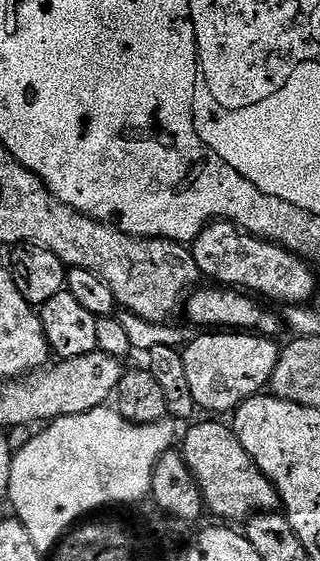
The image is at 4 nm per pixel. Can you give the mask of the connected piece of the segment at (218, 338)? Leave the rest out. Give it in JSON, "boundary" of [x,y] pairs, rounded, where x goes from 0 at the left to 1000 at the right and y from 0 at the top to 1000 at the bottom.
{"boundary":[[[634,590],[566,627],[603,711],[647,740],[731,738],[753,718],[806,708],[844,688],[847,670],[866,654],[878,620],[869,606],[825,601],[797,590]]]}

